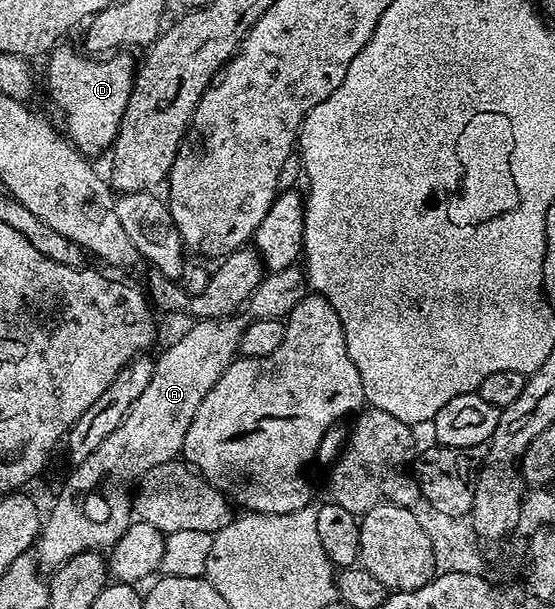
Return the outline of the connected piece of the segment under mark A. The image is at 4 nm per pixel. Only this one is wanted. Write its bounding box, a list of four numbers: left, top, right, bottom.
[34,316,246,568]

